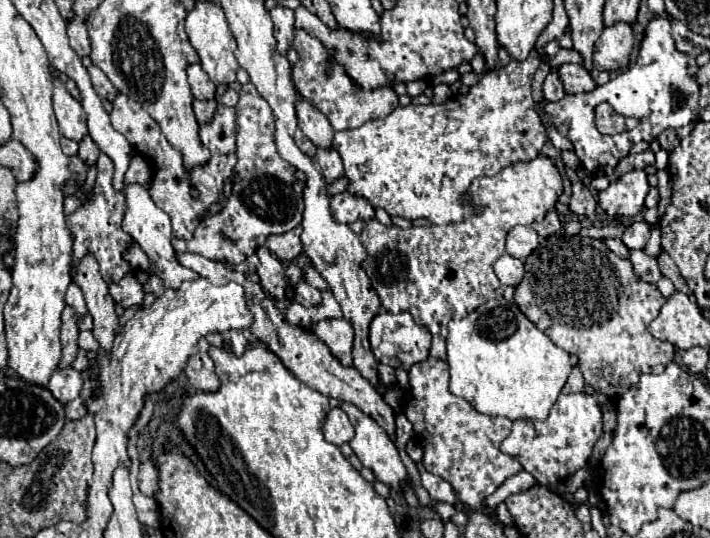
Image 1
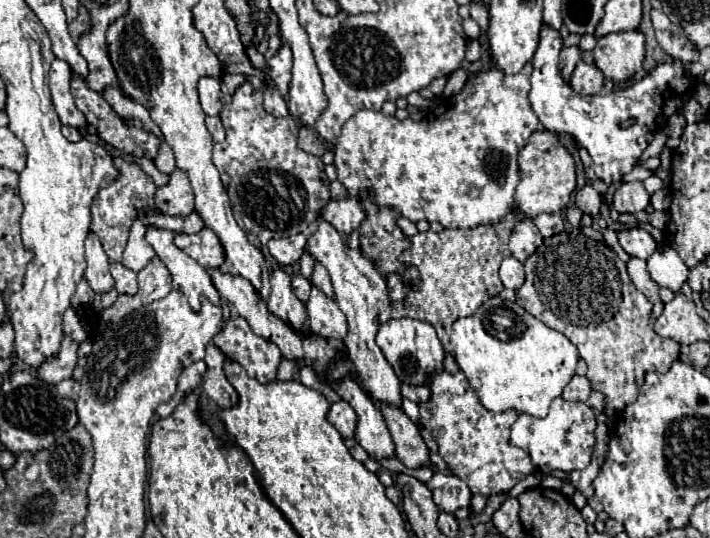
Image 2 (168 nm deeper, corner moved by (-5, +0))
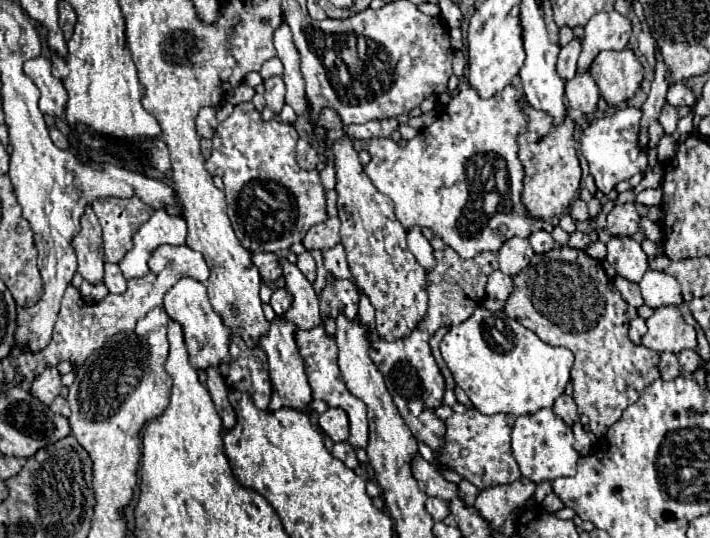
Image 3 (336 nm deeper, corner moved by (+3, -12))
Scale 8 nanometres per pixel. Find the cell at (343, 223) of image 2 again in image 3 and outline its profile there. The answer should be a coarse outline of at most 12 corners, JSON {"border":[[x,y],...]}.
{"border":[[338,218],[312,226],[306,250],[328,250],[340,242]]}

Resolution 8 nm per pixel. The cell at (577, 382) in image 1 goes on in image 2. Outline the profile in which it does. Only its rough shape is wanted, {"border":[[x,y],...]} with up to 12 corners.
{"border":[[574,376],[562,392],[564,400],[586,402],[592,388],[586,376]]}

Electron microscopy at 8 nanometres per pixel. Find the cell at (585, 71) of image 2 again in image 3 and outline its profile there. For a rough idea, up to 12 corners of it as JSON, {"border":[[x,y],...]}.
{"border":[[590,72],[566,82],[572,110],[594,114],[598,86]]}

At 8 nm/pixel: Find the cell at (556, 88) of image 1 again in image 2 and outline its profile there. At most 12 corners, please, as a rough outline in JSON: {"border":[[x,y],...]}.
{"border":[[562,48],[558,66],[564,82],[580,60],[580,50]]}

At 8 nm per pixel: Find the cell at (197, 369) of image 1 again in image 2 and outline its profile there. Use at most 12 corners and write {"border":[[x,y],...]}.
{"border":[[206,346],[204,394],[220,408],[238,404],[238,394],[222,372],[226,356]]}

